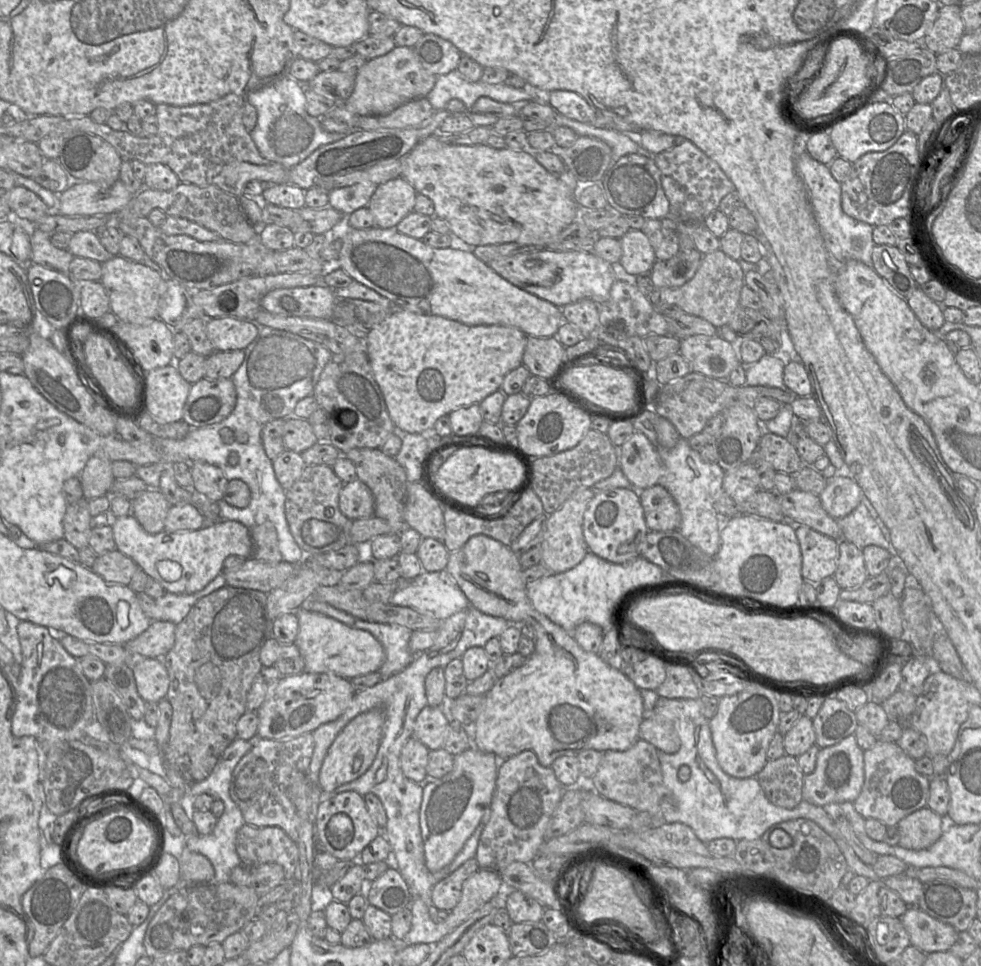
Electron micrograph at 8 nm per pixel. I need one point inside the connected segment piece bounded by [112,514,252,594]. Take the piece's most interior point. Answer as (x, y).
(201, 553)

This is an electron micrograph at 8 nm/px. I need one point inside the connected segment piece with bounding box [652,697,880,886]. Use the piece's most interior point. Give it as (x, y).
(713, 804)

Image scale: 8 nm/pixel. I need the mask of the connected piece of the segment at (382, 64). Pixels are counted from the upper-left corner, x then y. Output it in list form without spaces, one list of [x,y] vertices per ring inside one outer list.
[[[396,45],[385,55],[365,62],[355,75],[352,94],[340,104],[356,115],[386,115],[410,100],[427,96],[436,79],[422,66],[411,47]]]

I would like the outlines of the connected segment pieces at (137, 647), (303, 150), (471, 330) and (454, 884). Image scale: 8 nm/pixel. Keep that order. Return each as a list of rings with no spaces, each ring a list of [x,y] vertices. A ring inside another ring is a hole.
[[[153,620],[144,632],[124,646],[135,656],[161,659],[174,645],[175,627],[170,621]]]
[[[284,75],[273,84],[248,93],[245,98],[257,110],[257,123],[250,134],[260,154],[287,169],[301,163],[320,146],[347,135],[322,129],[320,118],[313,117],[306,111],[305,85],[290,75]]]
[[[395,308],[386,319],[369,329],[366,351],[395,427],[407,433],[427,434],[433,432],[439,417],[464,406],[479,404],[499,390],[505,376],[523,364],[527,338],[514,326],[469,326],[442,316],[421,315]]]
[[[473,857],[436,883],[431,891],[432,904],[439,910],[453,910],[462,895],[464,882],[478,869],[478,862]]]

